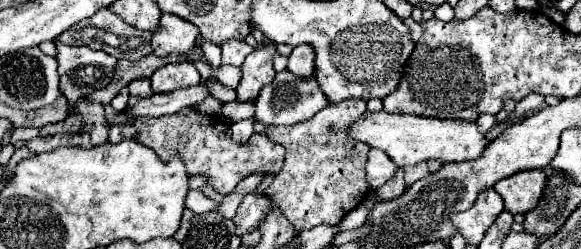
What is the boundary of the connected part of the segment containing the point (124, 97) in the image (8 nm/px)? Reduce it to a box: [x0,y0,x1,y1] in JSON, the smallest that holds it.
[110,87,129,112]

